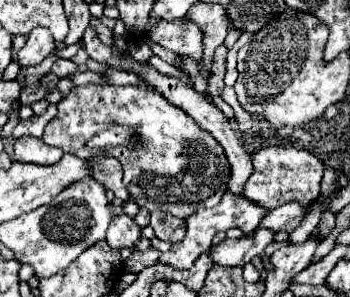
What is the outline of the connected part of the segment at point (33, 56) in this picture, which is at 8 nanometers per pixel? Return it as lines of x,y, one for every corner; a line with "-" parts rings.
37,26
29,36
27,36
27,42
25,46
19,50
17,58
19,58
19,64
21,66
35,66
35,64
41,64
49,54
55,52
55,40
53,36
49,34
47,28
43,26

